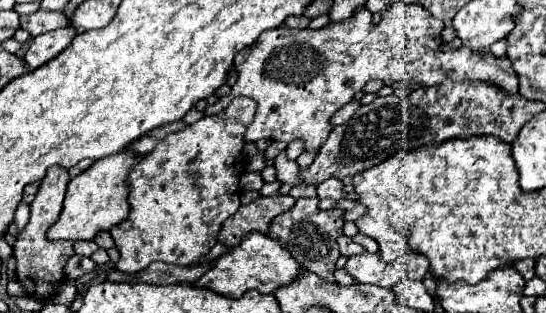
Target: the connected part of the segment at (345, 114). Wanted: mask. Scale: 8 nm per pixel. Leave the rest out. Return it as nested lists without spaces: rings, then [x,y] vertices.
[[[353,100],[353,102],[345,104],[341,110],[337,110],[337,112],[335,112],[335,116],[331,118],[331,124],[333,124],[333,126],[339,126],[339,124],[347,122],[347,120],[353,116],[353,112],[359,108],[359,106],[361,106],[361,102],[357,102],[357,100]]]

